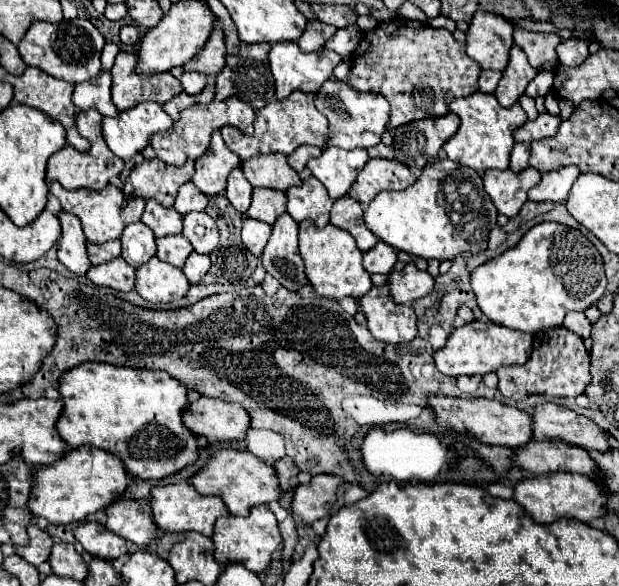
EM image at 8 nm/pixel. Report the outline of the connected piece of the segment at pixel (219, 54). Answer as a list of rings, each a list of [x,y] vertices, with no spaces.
[[[216,16],[216,25],[212,37],[208,39],[206,47],[200,49],[200,53],[196,53],[196,57],[192,57],[184,69],[186,71],[200,71],[208,77],[216,77],[224,65],[226,65],[226,43],[224,43],[224,25],[218,16]]]

